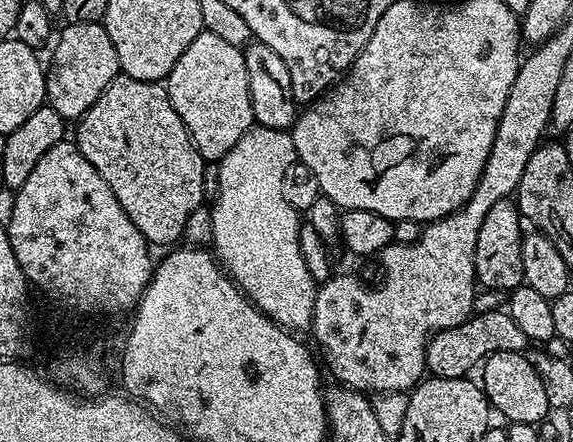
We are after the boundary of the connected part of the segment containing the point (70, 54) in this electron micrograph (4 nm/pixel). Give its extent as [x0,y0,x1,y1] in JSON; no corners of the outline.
[45,22,121,120]

